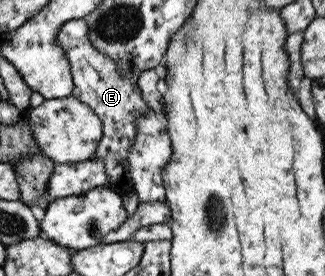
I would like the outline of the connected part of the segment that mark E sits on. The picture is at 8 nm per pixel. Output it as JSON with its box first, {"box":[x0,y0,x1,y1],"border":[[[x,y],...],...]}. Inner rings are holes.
{"box":[57,19,147,195],"border":[[[84,19],[70,20],[59,29],[57,40],[71,66],[75,95],[85,103],[94,113],[98,114],[102,122],[102,137],[91,159],[105,162],[105,172],[109,177],[108,189],[118,195],[132,193],[133,181],[130,177],[129,153],[134,145],[137,134],[137,119],[147,109],[139,86],[130,78],[118,71],[118,66],[106,55],[102,55],[88,37],[88,26]]]}

